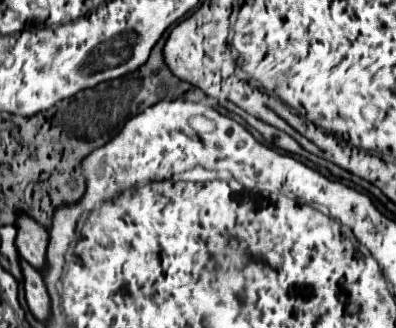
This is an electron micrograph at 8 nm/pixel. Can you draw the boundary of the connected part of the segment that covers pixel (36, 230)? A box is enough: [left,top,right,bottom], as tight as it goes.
[16,214,48,270]

